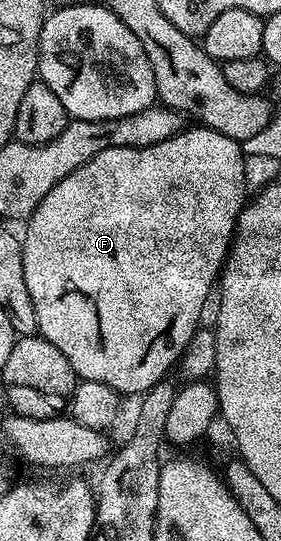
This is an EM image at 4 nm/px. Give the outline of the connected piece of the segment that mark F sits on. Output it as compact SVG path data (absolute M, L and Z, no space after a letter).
M193 126L180 130L164 142L147 148L113 148L96 154L84 166L72 170L68 178L60 178L44 198L40 206L25 221L26 236L21 237L22 257L24 258L24 282L28 282L28 294L32 294L32 306L36 306L37 335L43 336L72 366L79 381L91 380L108 386L113 392L138 392L145 394L154 384L163 383L166 371L181 361L182 354L190 345L192 334L200 327L198 319L202 316L202 307L206 299L211 299L212 289L220 279L222 265L226 263L226 254L234 237L234 228L238 224L238 215L248 203L246 196L247 157L237 140L228 138L216 130L205 126Z

